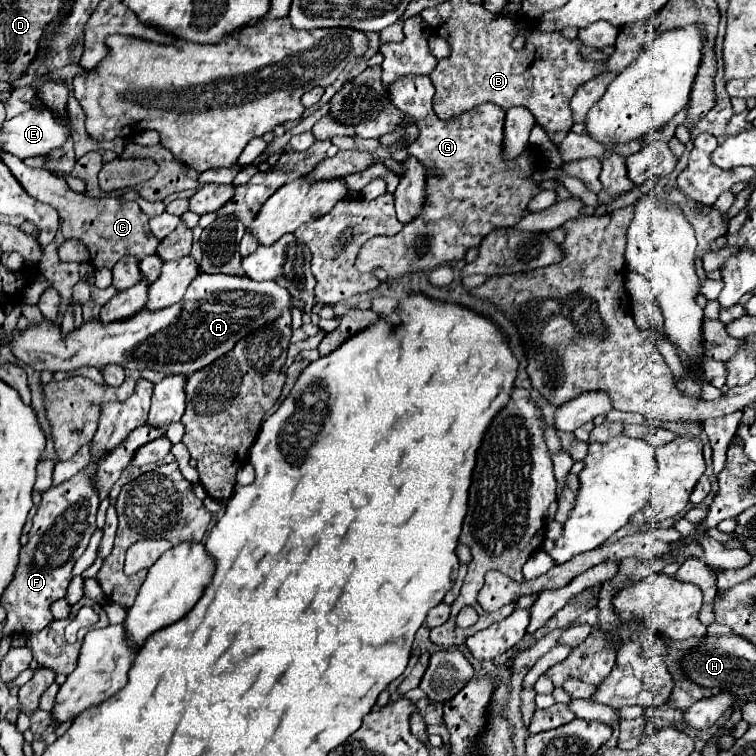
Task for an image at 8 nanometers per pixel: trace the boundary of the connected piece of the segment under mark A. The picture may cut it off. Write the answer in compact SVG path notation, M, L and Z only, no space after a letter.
M199 273L187 287L185 297L163 311L139 311L135 319L109 325L101 325L97 319L87 321L65 339L57 323L43 321L41 325L31 325L25 333L13 331L9 347L19 361L37 371L75 371L81 365L101 369L115 363L129 371L153 369L165 375L191 375L231 351L255 327L277 319L283 307L291 305L283 295L277 295L277 283Z

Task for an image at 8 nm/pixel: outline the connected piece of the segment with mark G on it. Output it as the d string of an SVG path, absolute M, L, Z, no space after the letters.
M411 77L411 79L399 79L399 83L395 83L395 87L391 87L391 101L409 117L413 117L417 121L417 127L421 129L421 135L417 141L411 143L411 147L407 147L407 151L417 157L427 169L431 169L433 177L427 179L427 203L423 207L421 217L417 217L415 221L407 223L403 227L403 231L395 237L383 237L383 239L369 239L357 255L355 267L359 271L373 271L375 267L381 267L389 273L389 279L401 279L407 277L411 273L423 273L423 271L431 271L443 263L449 261L459 261L465 259L467 249L471 247L479 247L479 243L483 241L483 237L487 233L491 233L495 227L511 227L515 225L523 211L527 209L527 203L541 191L539 185L535 181L529 179L529 175L537 169L541 169L537 163L529 161L529 155L533 153L531 149L527 149L521 159L515 161L505 161L501 157L503 151L503 119L505 113L499 111L499 107L491 105L491 103L483 103L479 107L473 107L465 113L461 113L459 117L451 119L451 121L441 121L439 117L435 117L433 109L431 109L431 99L433 99L433 83L429 77Z

